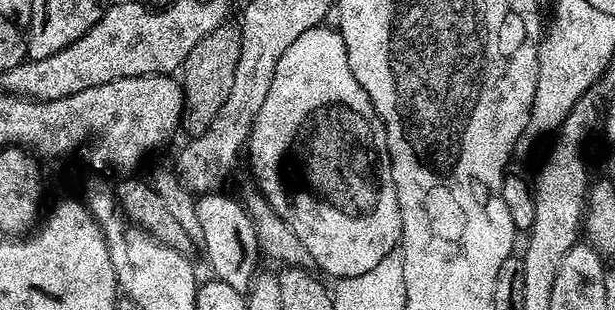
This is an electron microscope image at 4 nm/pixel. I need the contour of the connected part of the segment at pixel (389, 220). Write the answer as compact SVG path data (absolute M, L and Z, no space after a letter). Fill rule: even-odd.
M320 24L304 31L280 55L268 99L264 99L264 107L260 107L250 132L249 153L258 190L266 196L272 211L292 227L296 239L304 243L310 261L318 264L330 279L364 275L384 255L399 248L402 216L390 170L386 128L372 99L368 99L368 91L356 83L356 75L348 67L348 51L337 28Z

